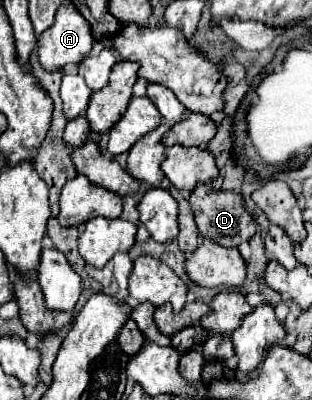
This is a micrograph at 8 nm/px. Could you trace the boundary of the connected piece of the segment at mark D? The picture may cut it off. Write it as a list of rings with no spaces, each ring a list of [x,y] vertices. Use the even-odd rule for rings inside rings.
[[[198,183],[198,187],[190,195],[190,207],[196,215],[196,225],[200,233],[224,247],[238,247],[240,243],[250,241],[250,237],[256,233],[256,221],[244,209],[244,199],[238,193],[216,191],[204,183]]]

